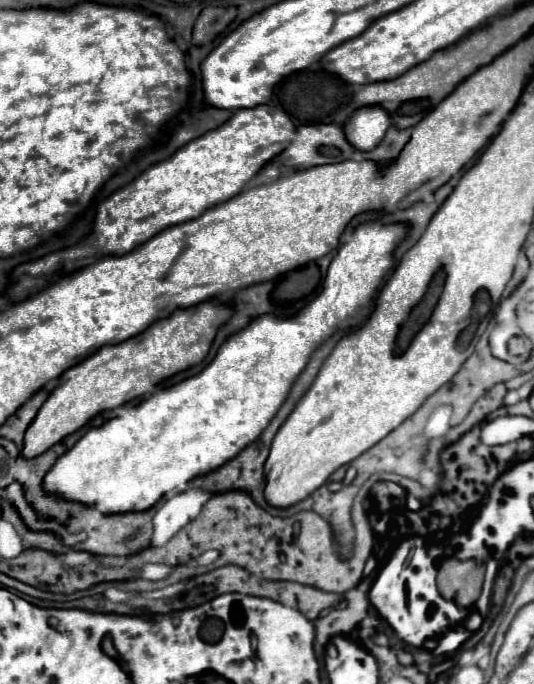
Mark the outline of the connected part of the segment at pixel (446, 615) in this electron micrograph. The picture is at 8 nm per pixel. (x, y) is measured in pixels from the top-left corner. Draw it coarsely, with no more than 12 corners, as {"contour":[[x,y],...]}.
{"contour":[[405,538],[369,598],[403,642],[441,656],[471,632],[435,574],[431,546]]}

